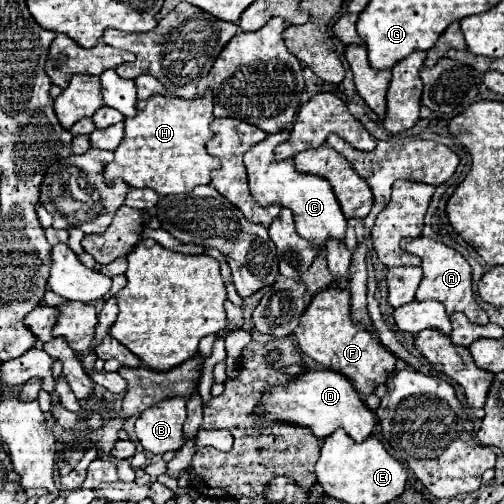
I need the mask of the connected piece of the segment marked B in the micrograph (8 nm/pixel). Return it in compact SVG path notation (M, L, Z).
M172 397L156 403L154 407L140 413L136 421L136 437L144 451L166 453L178 451L184 445L184 421L186 421L186 399Z

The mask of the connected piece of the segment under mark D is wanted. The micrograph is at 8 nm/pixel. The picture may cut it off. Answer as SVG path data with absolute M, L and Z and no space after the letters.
M328 369L318 371L306 371L294 379L290 379L284 387L270 389L262 395L260 403L256 405L254 413L258 417L264 417L266 421L278 421L278 423L290 423L298 427L308 427L318 439L324 439L332 435L338 427L344 429L354 441L364 441L374 431L374 411L370 411L354 391L352 383Z

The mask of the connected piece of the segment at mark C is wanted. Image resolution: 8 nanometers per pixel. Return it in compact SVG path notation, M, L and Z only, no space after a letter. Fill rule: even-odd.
M290 127L284 129L284 133L268 135L264 141L260 141L258 145L252 145L244 153L244 165L248 171L250 191L252 191L252 197L260 205L280 203L282 207L292 209L298 235L308 239L312 245L316 245L316 249L324 249L324 245L330 237L338 237L340 241L344 239L346 217L342 215L340 203L336 201L336 195L332 193L332 187L328 185L328 181L324 181L322 177L316 177L316 175L298 173L296 167L292 165L292 159L276 161L274 149L278 143L288 139L288 133L290 133Z

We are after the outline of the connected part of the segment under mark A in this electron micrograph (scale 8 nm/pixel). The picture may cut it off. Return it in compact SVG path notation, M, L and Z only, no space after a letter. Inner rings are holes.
M416 237L416 239L404 239L402 241L402 249L408 253L414 253L422 259L422 269L424 269L424 277L422 283L418 287L416 299L418 301L428 301L428 299L436 299L446 307L446 313L452 315L456 311L464 313L472 323L478 325L486 325L488 323L488 315L486 311L478 305L474 291L472 291L472 267L468 265L468 261L454 251L452 247L440 243L440 241L432 241L426 237Z

